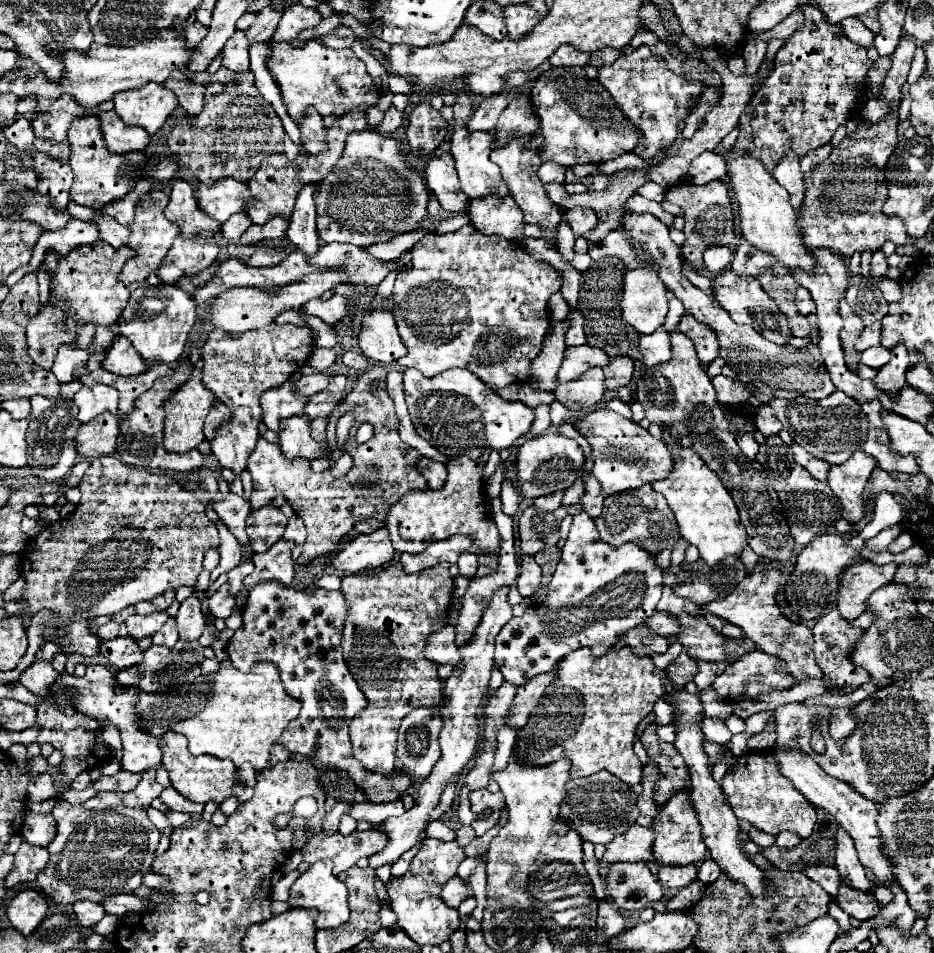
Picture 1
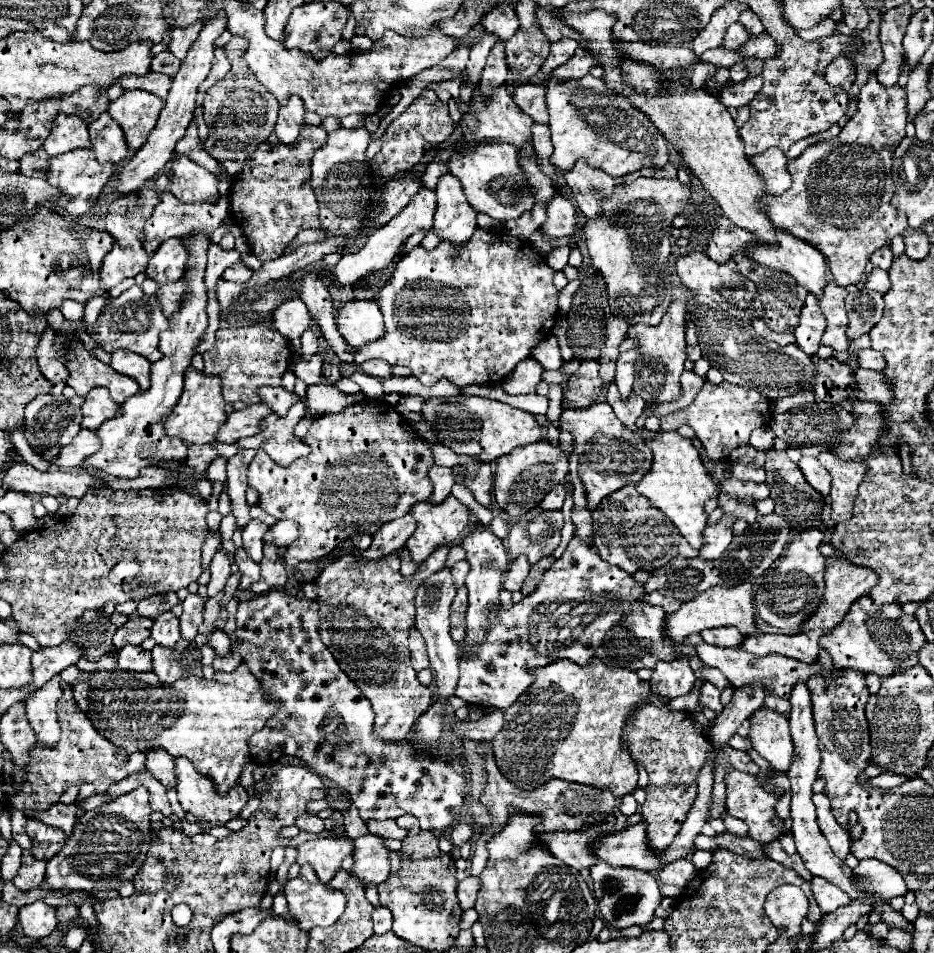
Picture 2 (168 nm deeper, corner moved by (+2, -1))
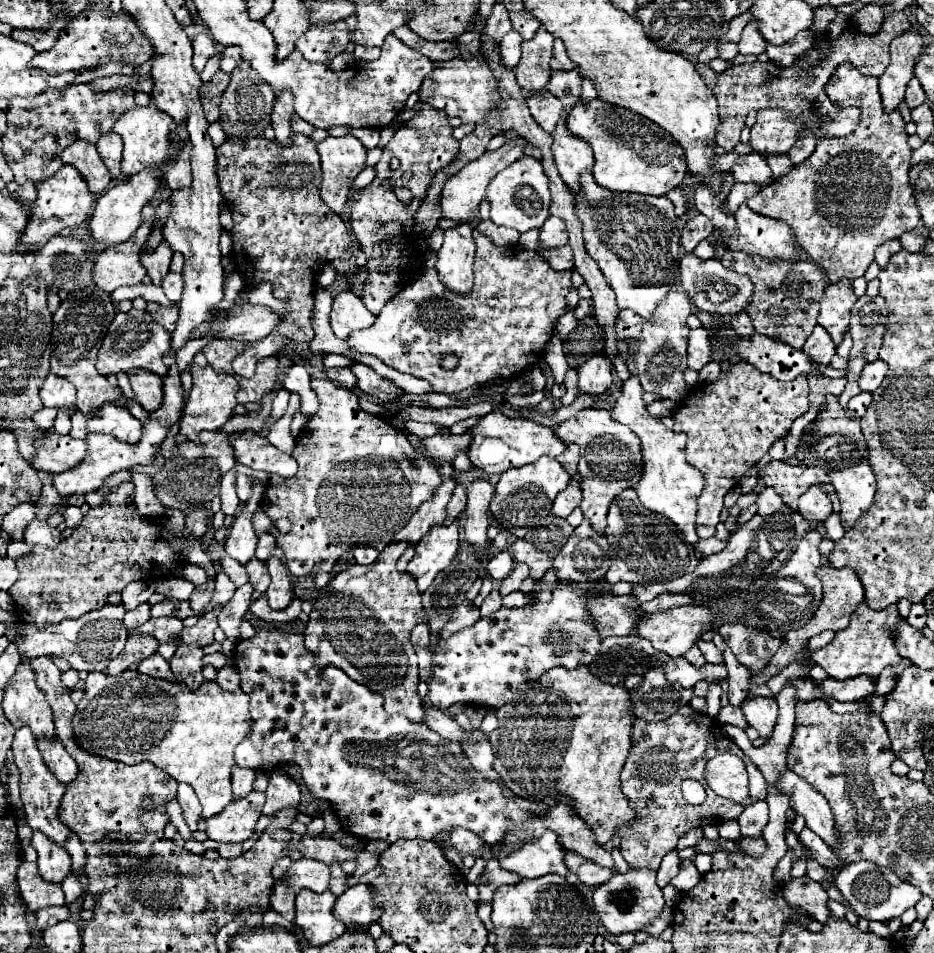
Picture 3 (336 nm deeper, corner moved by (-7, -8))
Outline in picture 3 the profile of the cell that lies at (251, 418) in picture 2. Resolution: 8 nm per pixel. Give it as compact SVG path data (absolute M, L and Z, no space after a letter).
M203 432L199 442L185 440L185 442L177 444L177 448L179 448L177 456L173 460L165 460L163 468L155 476L151 476L151 480L153 480L153 492L155 492L157 500L159 500L159 504L165 506L165 508L181 510L183 514L187 514L187 512L191 512L191 510L195 510L195 508L199 508L203 504L209 504L219 494L219 484L221 484L223 474L233 468L233 452L231 452L231 444L229 444L229 436L233 436L233 434Z

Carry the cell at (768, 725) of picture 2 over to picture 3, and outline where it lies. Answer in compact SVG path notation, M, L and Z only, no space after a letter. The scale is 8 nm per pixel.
M751 696L743 702L743 714L747 722L761 734L771 736L777 720L777 702L773 696Z

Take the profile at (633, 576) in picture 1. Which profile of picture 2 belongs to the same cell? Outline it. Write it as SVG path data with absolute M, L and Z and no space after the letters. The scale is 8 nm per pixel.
M574 535L562 557L544 573L538 589L532 595L524 597L520 603L514 603L512 609L500 609L498 619L492 625L486 643L478 647L476 657L470 661L460 661L460 681L456 687L456 695L470 705L478 705L484 709L510 707L532 685L534 669L558 659L570 659L578 665L590 663L596 647L600 647L600 643L604 641L604 635L634 609L636 601L642 603L644 597L644 583L638 583L620 567L608 565L592 545Z

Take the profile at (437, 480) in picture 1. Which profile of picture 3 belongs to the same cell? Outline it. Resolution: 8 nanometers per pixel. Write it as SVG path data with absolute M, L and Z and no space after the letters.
M459 484L451 496L451 502L447 506L447 518L443 524L451 524L453 520L457 520L465 510L465 488Z

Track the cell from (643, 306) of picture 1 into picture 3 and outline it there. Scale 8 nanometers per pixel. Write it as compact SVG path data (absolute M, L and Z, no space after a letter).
M581 172L579 178L581 190L573 192L575 202L575 214L581 220L583 228L583 240L587 254L597 262L599 270L603 272L607 284L617 294L617 304L623 310L635 310L637 314L643 314L643 318L651 316L651 310L655 304L661 302L663 294L667 294L661 288L661 282L679 282L679 258L683 256L681 238L667 238L673 234L673 222L677 220L673 212L673 204L665 196L639 196L639 194L615 194L611 190L603 190L593 178L591 172Z

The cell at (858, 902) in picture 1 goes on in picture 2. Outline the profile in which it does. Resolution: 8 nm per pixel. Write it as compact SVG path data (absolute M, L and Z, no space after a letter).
M816 877L816 879L810 881L810 885L812 885L814 897L816 897L816 901L818 901L818 905L824 913L832 913L838 907L844 907L844 905L850 903L848 895L840 887L830 885L830 881L826 881L826 879Z

